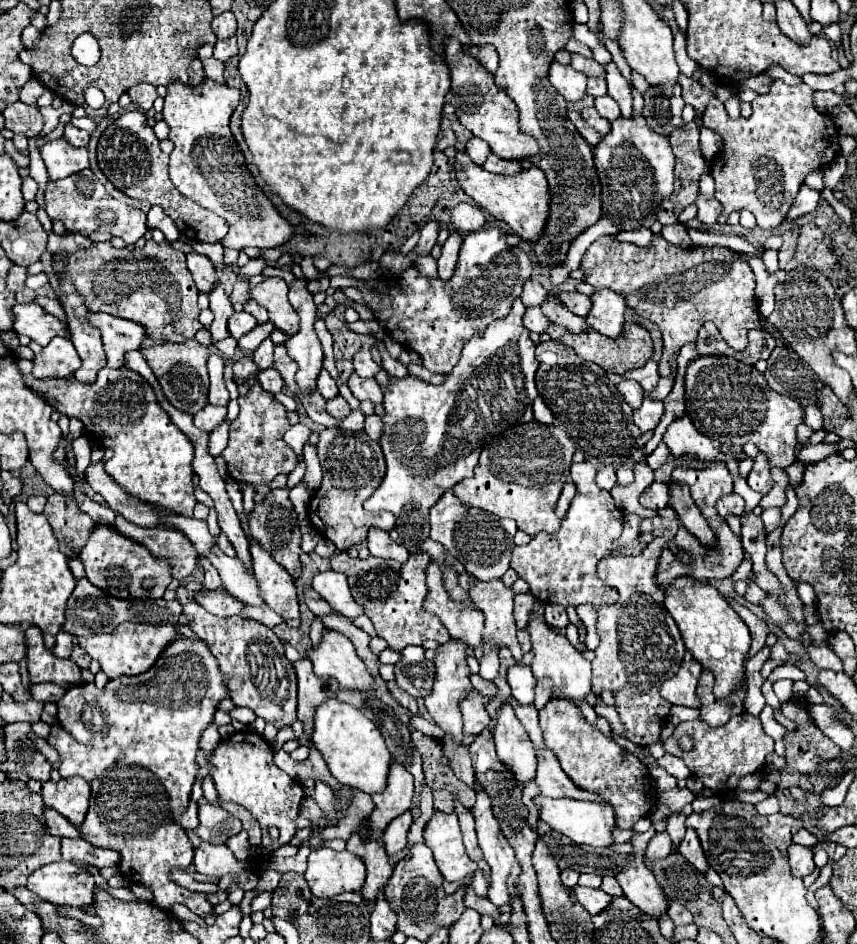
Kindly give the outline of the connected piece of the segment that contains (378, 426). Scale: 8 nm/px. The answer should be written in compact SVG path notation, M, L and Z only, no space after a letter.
M370 415L370 417L366 417L366 427L364 427L364 431L372 437L372 439L380 439L380 435L382 435L382 419L378 417L378 415Z

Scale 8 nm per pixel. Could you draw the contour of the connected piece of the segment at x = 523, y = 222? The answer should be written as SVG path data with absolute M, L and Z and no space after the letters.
M456 153L454 169L456 169L460 187L482 209L486 209L498 221L504 221L506 225L510 225L522 239L536 241L536 237L542 233L544 221L548 217L548 203L550 203L546 175L538 167L522 169L516 175L496 175L496 173L484 171L480 165L470 161L470 157L466 153Z

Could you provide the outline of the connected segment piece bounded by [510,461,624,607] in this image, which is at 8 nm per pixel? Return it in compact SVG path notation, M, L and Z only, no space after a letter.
M574 463L570 477L576 483L576 495L560 529L552 535L540 533L528 545L514 547L510 567L530 585L530 593L544 603L562 607L592 603L598 607L602 603L618 601L616 589L598 579L596 565L610 553L612 543L622 535L624 513L616 507L612 495L594 483L596 467L592 463Z

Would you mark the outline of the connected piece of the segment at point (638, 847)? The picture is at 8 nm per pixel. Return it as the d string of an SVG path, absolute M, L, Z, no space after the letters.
M656 826L646 833L634 833L630 843L632 843L632 853L626 857L628 865L622 867L622 871L616 875L624 895L638 905L642 911L654 915L656 919L660 913L668 909L668 901L654 877L654 873L644 865L644 853L648 841L656 835Z

